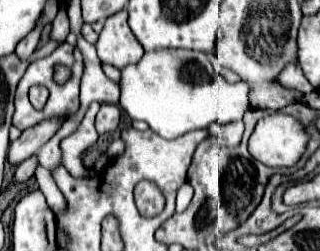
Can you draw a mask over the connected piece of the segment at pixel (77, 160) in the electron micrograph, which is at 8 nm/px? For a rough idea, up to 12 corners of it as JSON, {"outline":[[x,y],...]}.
{"outline":[[91,102],[79,128],[61,140],[61,162],[75,178],[95,174],[83,168],[83,154],[95,146]]}

